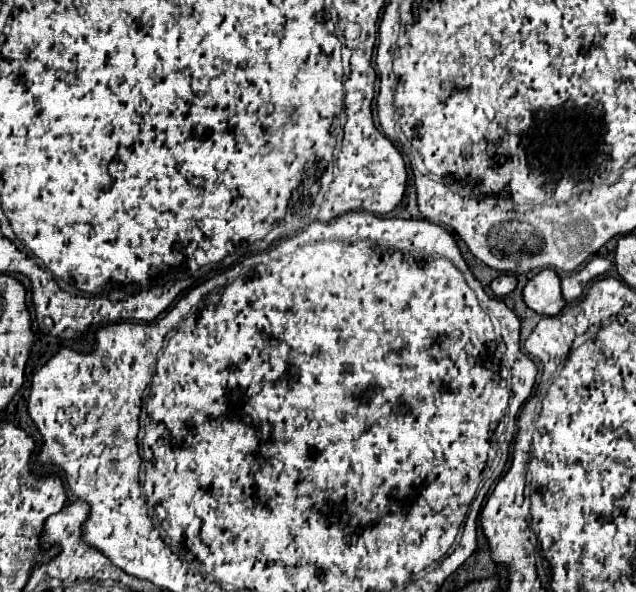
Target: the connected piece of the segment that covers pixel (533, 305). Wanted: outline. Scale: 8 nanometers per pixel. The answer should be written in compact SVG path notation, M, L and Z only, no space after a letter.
M542 270L538 272L526 286L524 286L524 302L530 310L546 316L558 314L566 302L560 294L560 278L554 270Z

